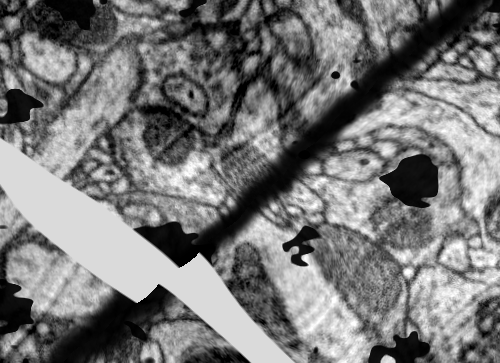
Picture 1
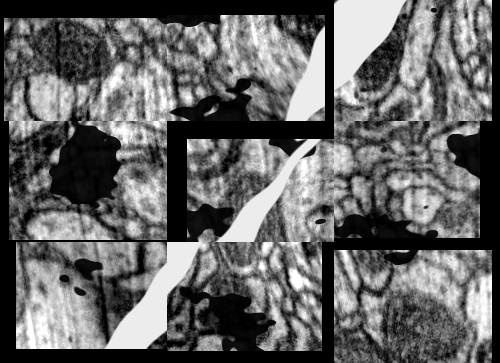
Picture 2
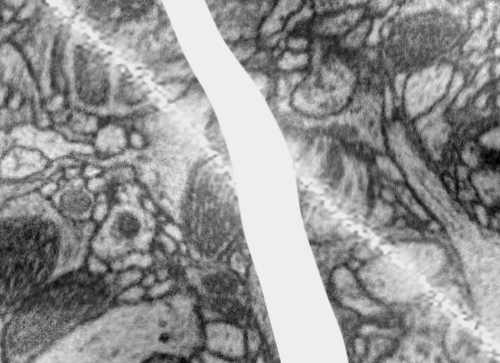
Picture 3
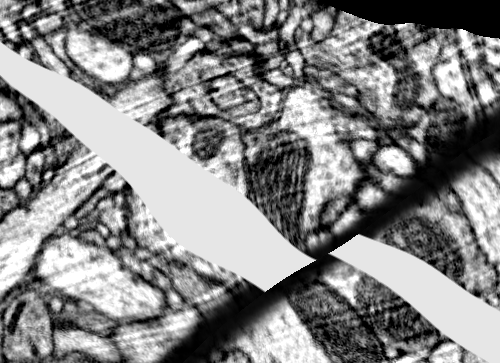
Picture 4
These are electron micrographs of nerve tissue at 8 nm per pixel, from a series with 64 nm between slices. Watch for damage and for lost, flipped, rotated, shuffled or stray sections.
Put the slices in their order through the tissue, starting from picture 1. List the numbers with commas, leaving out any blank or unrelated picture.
1, 4, 3, 2

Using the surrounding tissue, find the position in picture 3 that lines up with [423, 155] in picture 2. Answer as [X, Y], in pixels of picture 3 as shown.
[39, 108]

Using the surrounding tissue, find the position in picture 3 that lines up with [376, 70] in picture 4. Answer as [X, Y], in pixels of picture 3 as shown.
[134, 35]

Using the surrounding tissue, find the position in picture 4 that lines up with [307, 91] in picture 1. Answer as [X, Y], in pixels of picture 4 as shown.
[350, 102]

